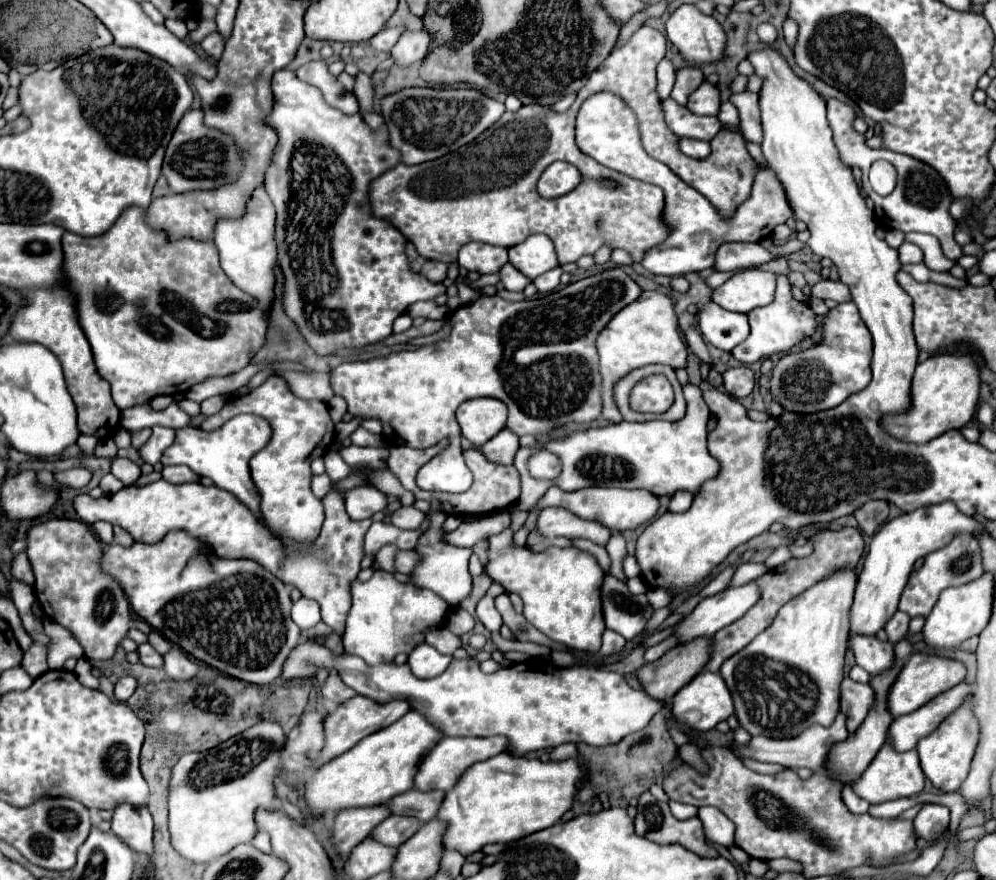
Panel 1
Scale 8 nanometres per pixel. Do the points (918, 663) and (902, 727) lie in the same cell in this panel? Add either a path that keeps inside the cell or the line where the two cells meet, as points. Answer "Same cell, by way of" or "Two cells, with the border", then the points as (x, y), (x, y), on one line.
Two cells, with the border (894, 719), (900, 718), (905, 714), (912, 714), (939, 694), (950, 690), (953, 686), (965, 680)

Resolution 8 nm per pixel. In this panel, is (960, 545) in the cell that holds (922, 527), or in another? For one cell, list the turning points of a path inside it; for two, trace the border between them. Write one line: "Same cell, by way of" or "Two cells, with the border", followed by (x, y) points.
Two cells, with the border (924, 557), (949, 544), (955, 537), (955, 534), (969, 533), (974, 535)

